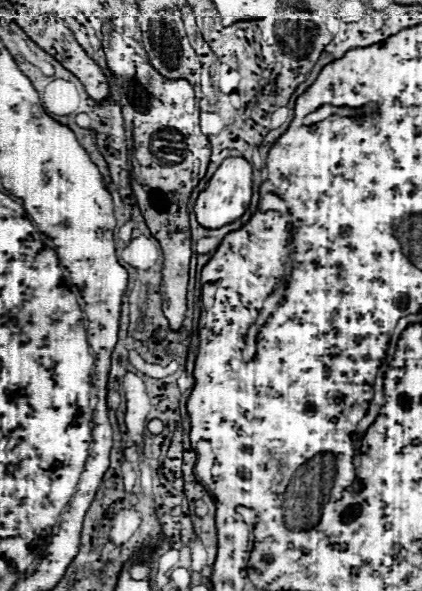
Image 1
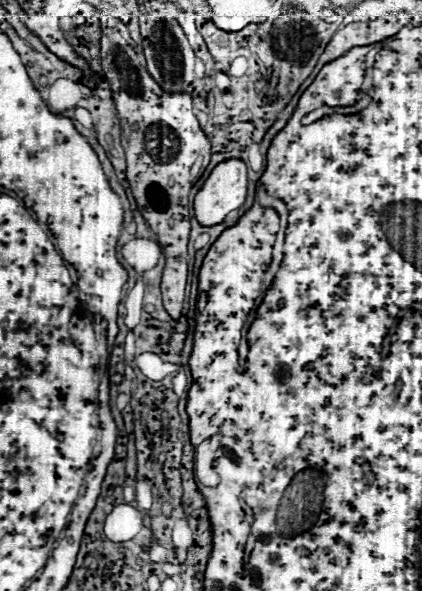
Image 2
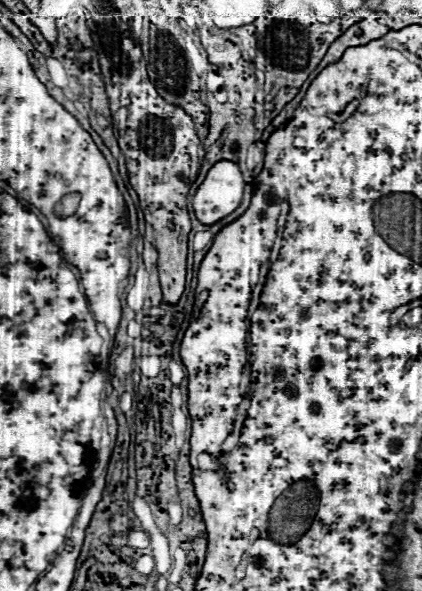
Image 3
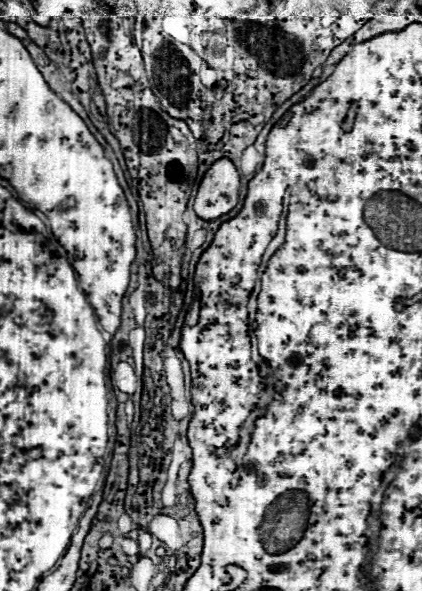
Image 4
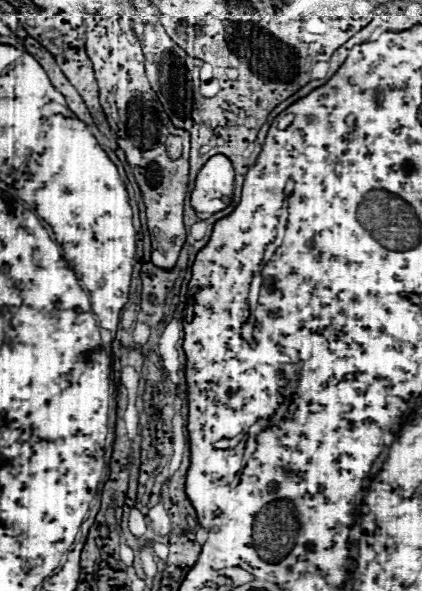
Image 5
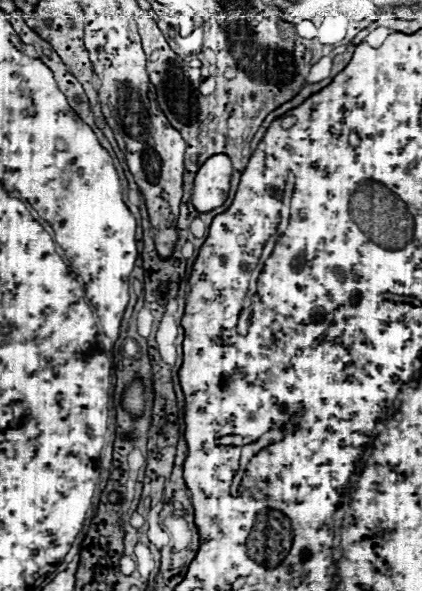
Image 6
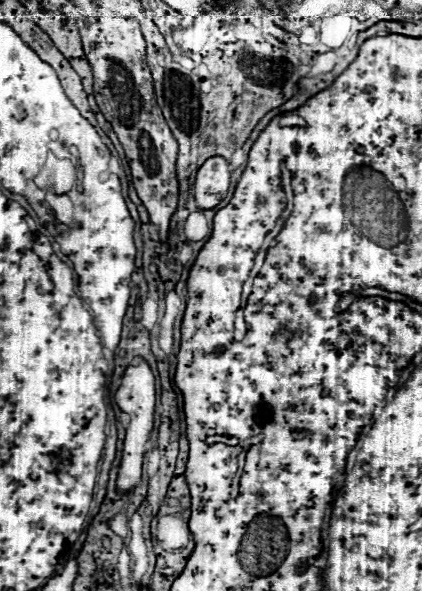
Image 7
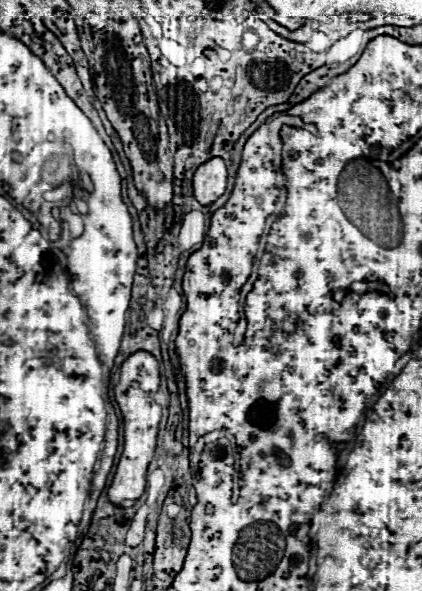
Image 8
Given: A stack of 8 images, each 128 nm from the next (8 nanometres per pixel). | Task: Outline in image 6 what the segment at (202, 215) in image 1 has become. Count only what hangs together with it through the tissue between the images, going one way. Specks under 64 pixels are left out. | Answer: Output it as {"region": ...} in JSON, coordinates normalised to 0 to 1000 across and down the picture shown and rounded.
{"region":[[[498,264],[464,294],[453,345],[469,359],[498,359],[526,349],[540,335],[550,274],[540,264]]]}

